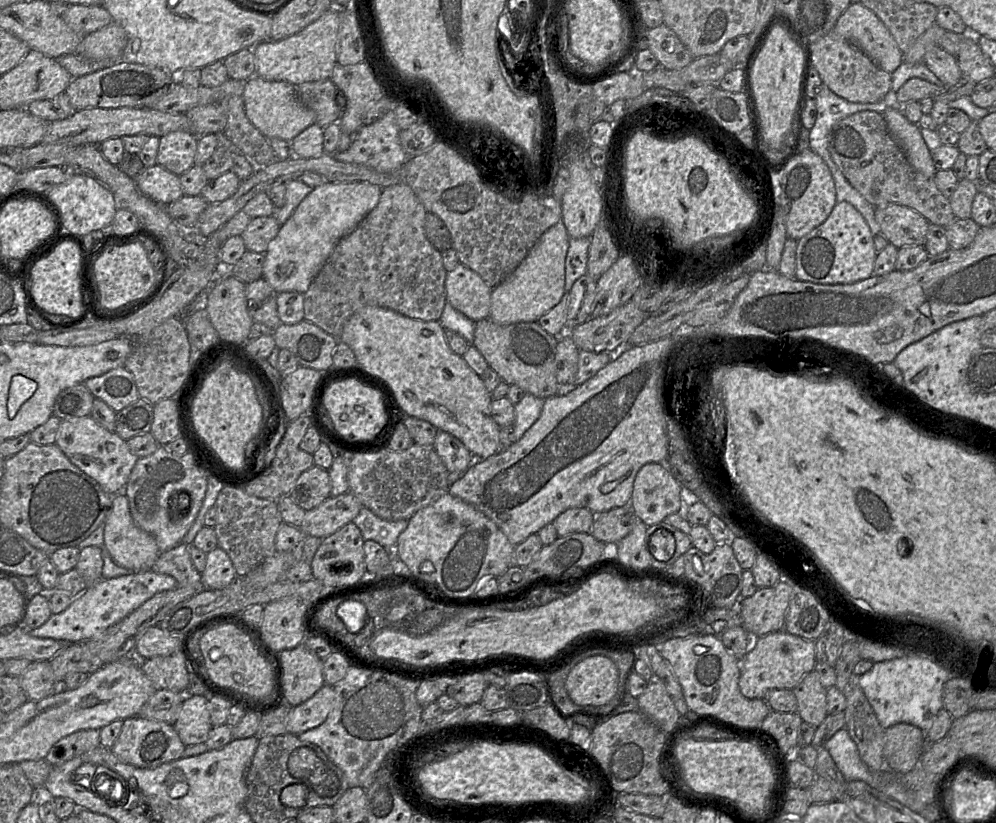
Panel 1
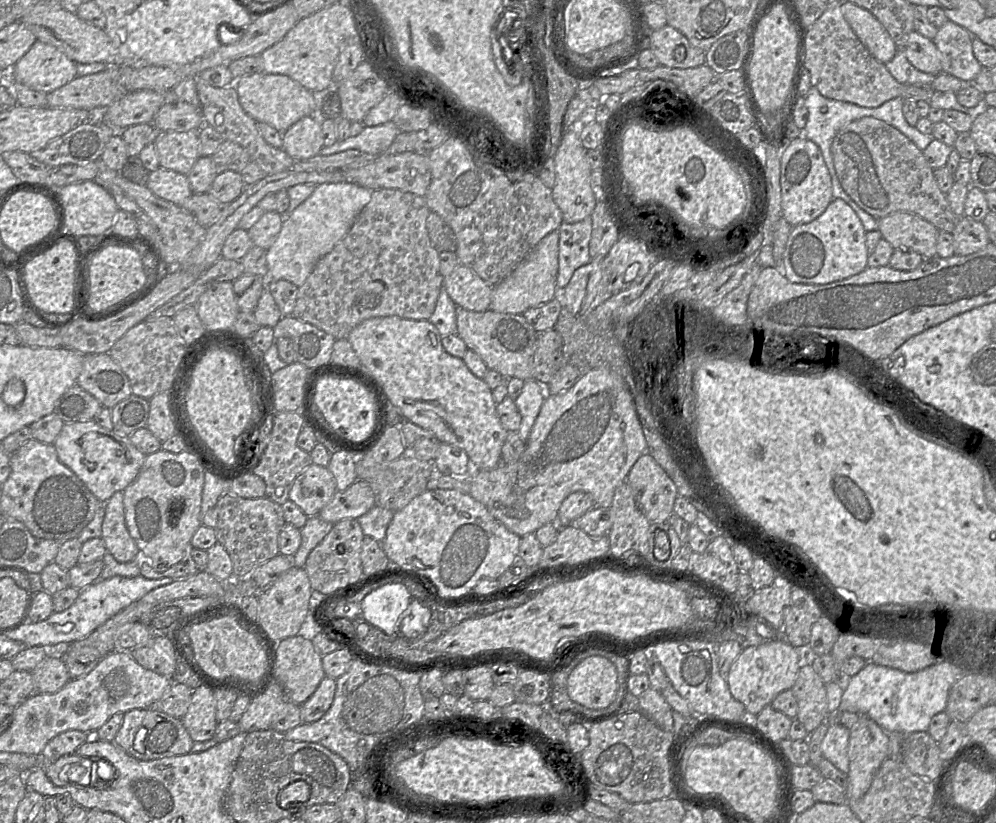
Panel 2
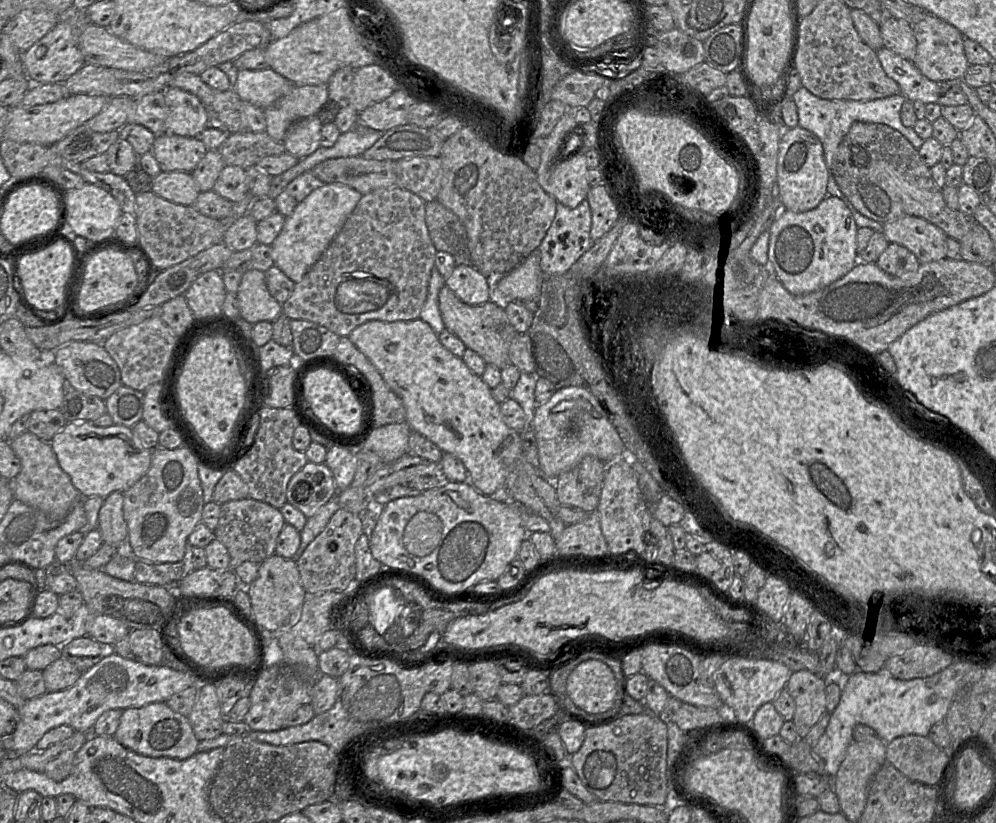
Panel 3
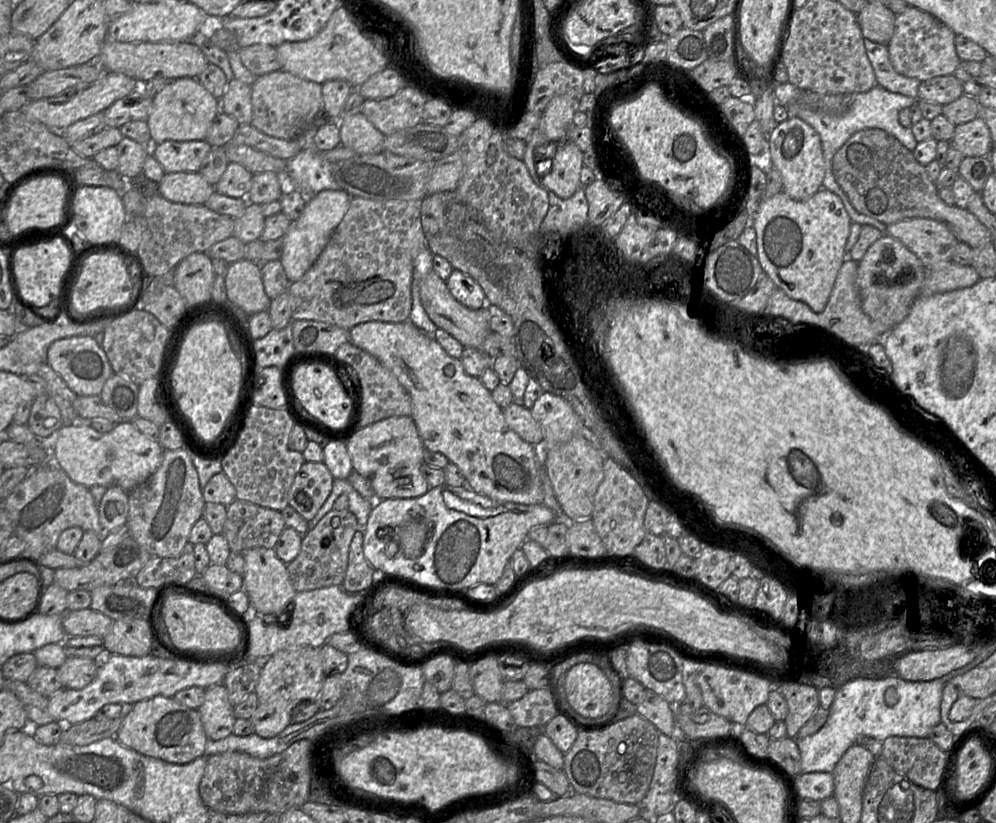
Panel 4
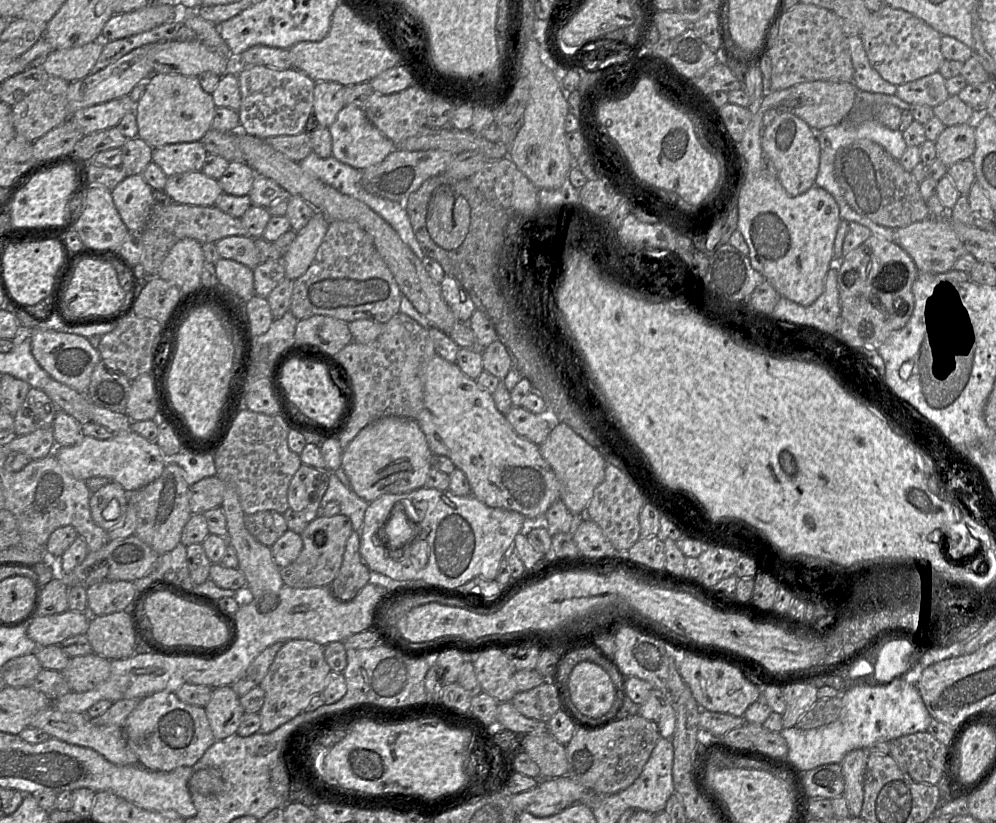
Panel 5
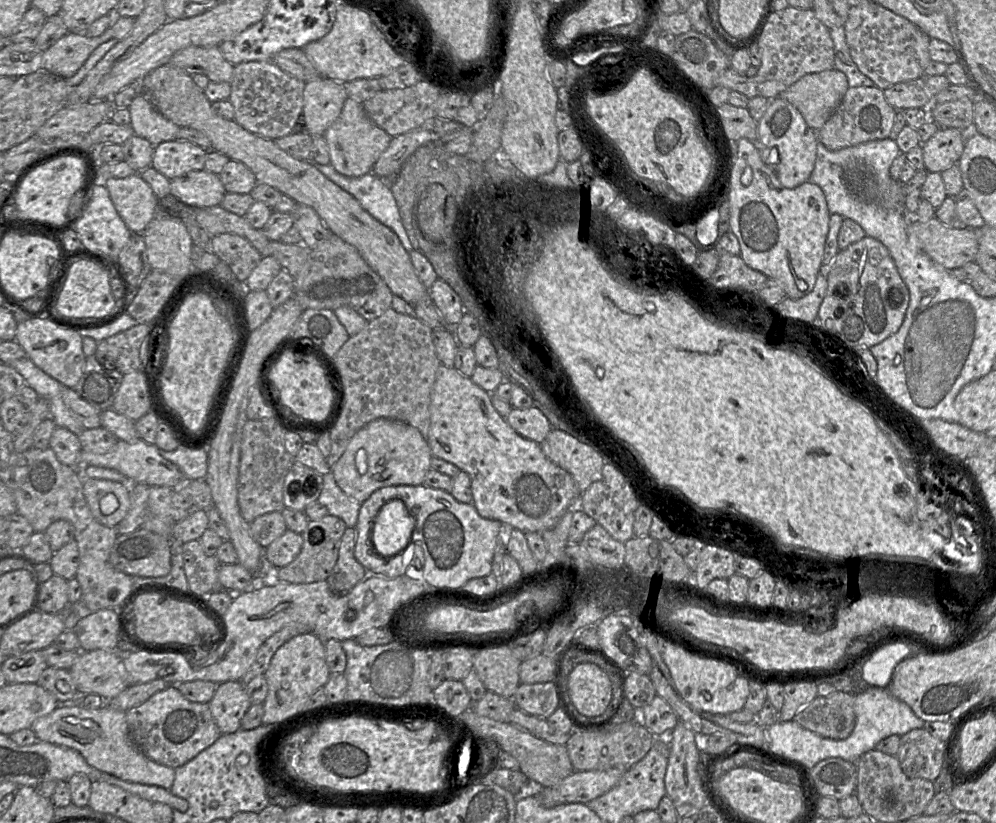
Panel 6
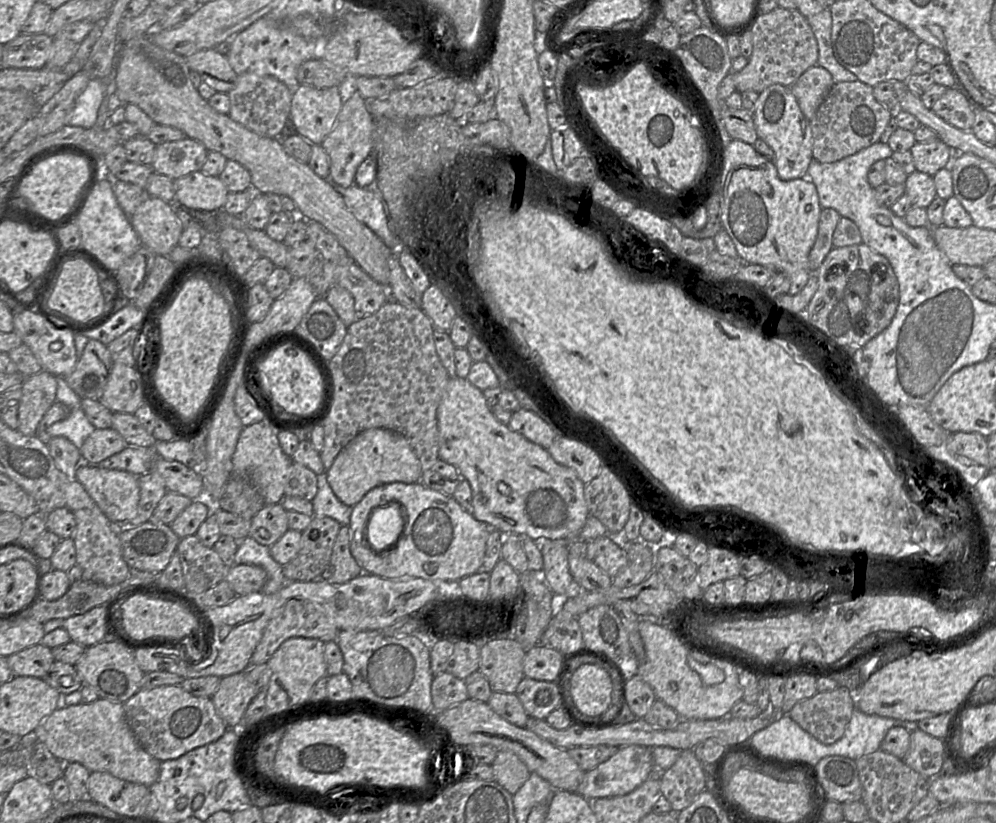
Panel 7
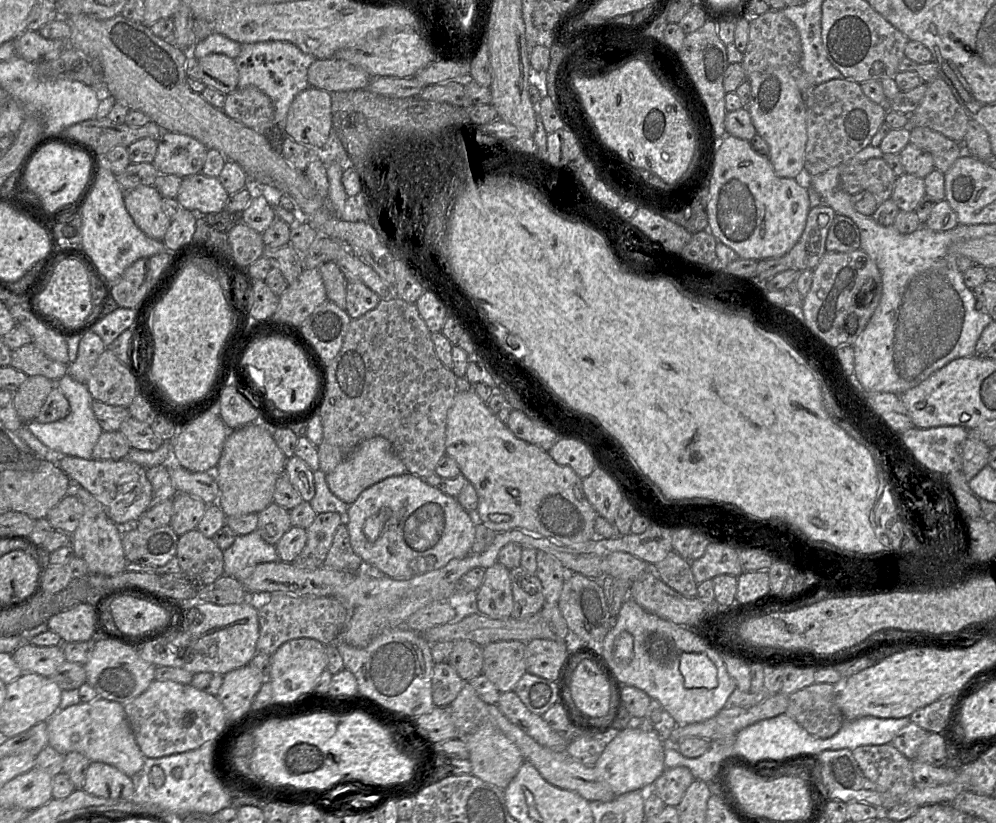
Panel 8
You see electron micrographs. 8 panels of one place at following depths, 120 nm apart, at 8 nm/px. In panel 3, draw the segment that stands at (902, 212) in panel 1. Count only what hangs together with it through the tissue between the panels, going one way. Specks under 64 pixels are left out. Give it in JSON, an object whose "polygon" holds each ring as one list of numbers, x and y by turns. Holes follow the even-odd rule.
{"polygon":[[905,216,883,225,882,232,889,243,911,251,920,264,946,258,948,236,923,218]]}

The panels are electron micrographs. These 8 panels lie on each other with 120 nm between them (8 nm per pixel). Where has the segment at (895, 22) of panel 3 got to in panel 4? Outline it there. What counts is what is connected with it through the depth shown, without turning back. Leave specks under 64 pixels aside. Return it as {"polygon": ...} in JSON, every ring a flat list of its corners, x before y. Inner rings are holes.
{"polygon":[[868,2,856,19,865,39,888,45,894,34,896,15,886,5]]}

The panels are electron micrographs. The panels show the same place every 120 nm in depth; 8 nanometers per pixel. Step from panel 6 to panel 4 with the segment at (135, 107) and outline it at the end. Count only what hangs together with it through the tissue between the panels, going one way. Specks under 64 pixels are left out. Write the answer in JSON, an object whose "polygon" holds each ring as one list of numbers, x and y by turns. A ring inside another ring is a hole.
{"polygon":[[179,78,171,80,153,100,149,116,146,120,152,144,165,141,201,141,221,111,221,101,208,92,195,78]]}

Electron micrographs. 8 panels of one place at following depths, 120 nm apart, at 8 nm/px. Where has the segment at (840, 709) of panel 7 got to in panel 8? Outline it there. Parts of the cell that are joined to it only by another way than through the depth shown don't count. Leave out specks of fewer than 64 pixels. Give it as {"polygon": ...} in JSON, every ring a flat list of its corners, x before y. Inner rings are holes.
{"polygon":[[814,683,788,696,786,714,810,735,827,739,836,734,844,723,837,706,839,686]]}

